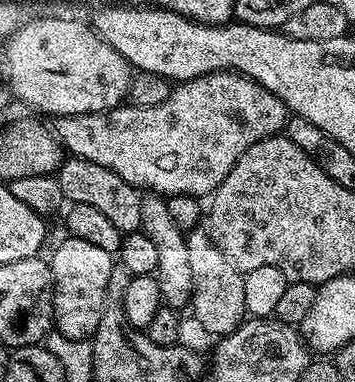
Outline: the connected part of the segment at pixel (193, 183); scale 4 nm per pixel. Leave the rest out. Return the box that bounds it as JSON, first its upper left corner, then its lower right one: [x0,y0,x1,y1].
[54,71,290,197]

